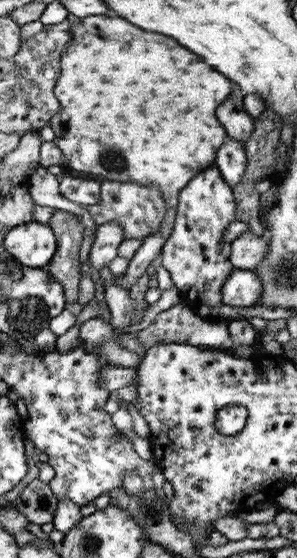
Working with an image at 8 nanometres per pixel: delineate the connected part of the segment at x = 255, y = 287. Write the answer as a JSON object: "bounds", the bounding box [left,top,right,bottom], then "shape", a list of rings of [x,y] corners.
{"bounds":[224,269,264,306],"shape":[[[234,269],[226,279],[224,286],[224,303],[228,306],[256,306],[261,299],[264,285],[261,277],[254,271]]]}

